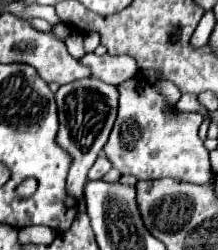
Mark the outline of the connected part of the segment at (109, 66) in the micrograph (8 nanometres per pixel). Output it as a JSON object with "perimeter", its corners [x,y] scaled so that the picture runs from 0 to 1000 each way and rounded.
{"perimeter":[[[399,212],[362,244],[417,276],[417,316],[454,316],[454,324],[518,332],[518,340],[555,340],[610,292],[628,292],[619,236],[592,228],[592,220],[445,228],[436,212]]]}

